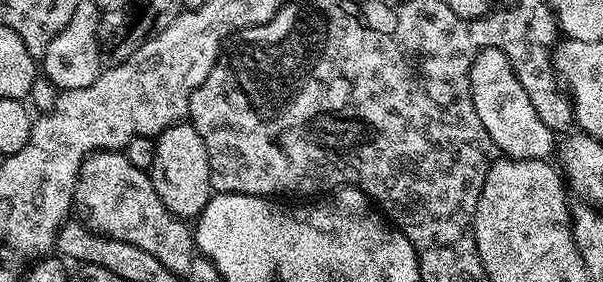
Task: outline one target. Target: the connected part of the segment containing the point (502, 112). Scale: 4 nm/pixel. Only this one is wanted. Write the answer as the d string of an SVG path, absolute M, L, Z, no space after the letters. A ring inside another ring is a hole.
M487 47L478 52L470 68L470 90L476 115L480 115L480 123L484 123L484 131L488 131L499 154L537 161L551 156L556 134L540 123L540 115L536 115L528 95L524 95L524 87L520 87L520 79L516 79L516 71L502 48Z

